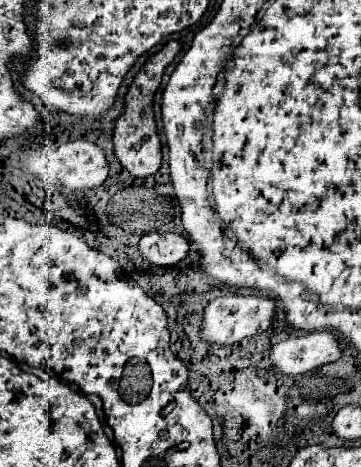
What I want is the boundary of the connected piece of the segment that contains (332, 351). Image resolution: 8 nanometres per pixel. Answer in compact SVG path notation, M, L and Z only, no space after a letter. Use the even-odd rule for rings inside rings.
M328 331L294 335L270 347L272 365L286 375L300 375L340 359L338 341Z

